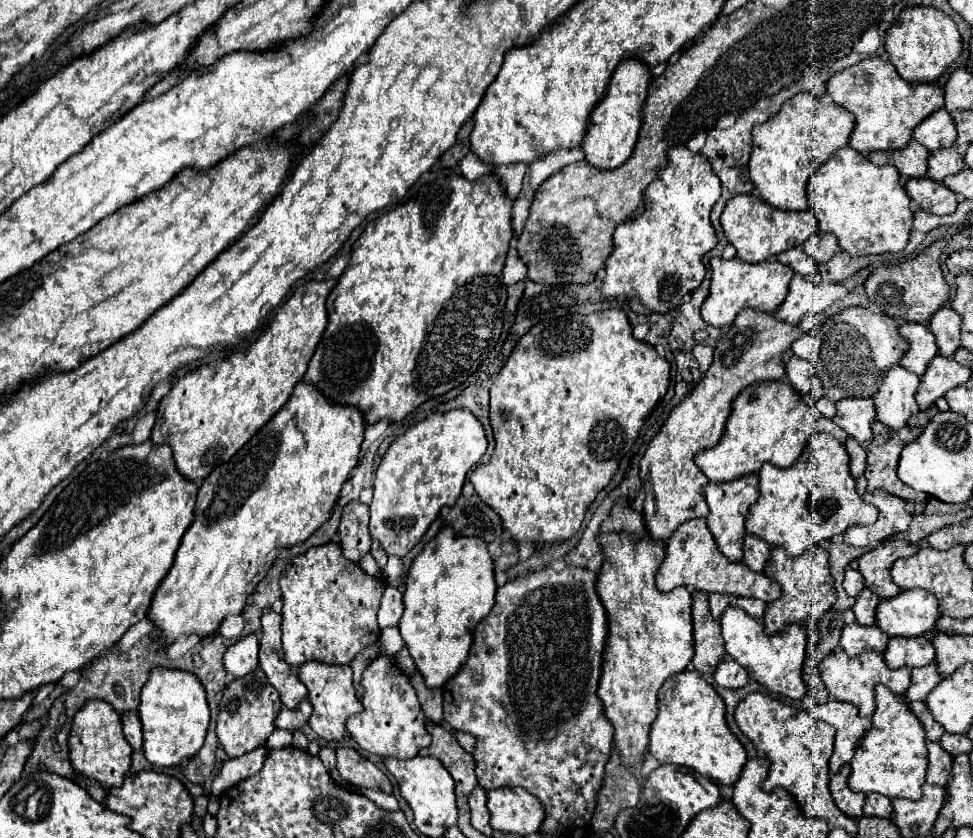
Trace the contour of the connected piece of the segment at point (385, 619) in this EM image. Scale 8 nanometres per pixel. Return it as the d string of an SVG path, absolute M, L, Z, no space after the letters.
M386 586L382 594L380 610L378 610L378 626L380 628L398 626L402 612L404 612L404 602L402 602L400 590L396 586Z

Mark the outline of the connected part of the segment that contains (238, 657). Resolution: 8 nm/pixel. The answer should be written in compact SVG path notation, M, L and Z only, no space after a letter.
M248 634L232 644L224 654L224 668L230 676L242 678L250 674L258 666L258 638L256 634Z

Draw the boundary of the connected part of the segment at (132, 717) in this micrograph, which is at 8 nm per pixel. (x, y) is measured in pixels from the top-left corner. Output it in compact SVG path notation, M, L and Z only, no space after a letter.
M124 712L122 716L122 728L124 728L124 736L128 740L128 744L134 750L142 750L142 724L136 712Z

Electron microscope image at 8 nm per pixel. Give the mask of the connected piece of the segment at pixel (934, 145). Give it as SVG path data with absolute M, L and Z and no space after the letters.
M942 108L920 122L914 130L914 138L928 150L950 148L956 144L956 128L952 116Z

